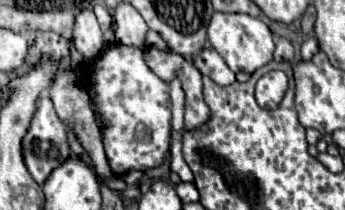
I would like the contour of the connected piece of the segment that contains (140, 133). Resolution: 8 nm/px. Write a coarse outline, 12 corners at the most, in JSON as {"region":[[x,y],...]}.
{"region":[[142,48],[92,66],[116,176],[168,154],[170,88]]}

